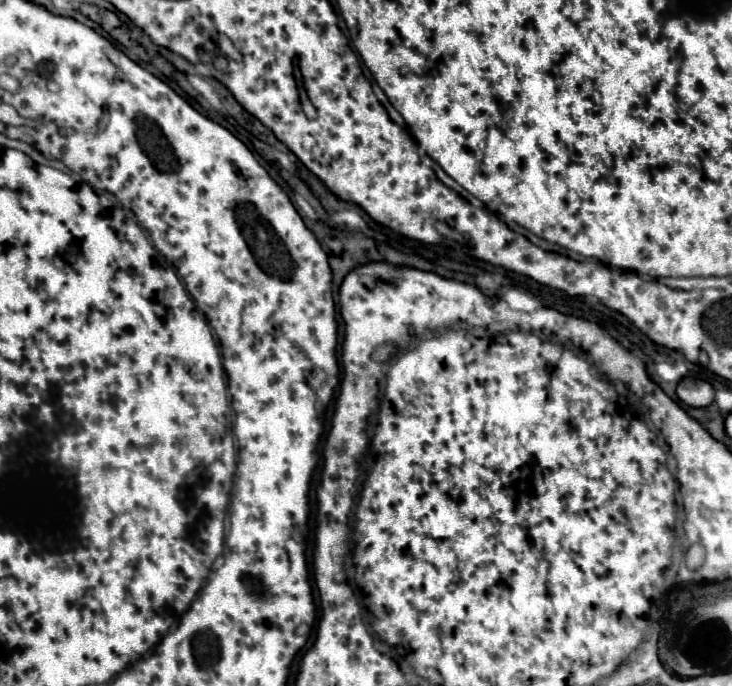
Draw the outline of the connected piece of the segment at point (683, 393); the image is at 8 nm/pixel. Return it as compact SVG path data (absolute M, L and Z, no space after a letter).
M683 378L677 386L677 396L687 404L687 406L709 406L715 398L715 390L709 382L699 380L699 378Z

